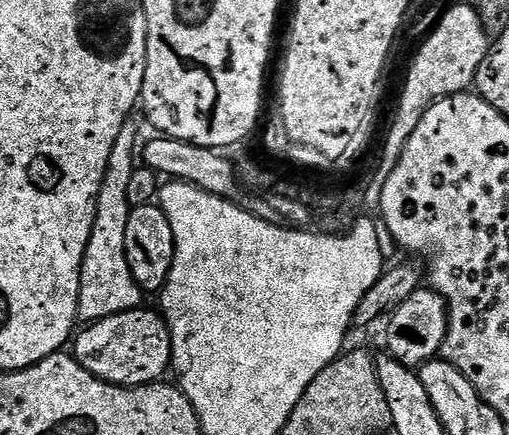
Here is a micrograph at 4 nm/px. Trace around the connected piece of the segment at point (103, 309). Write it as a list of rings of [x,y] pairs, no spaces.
[[[135,118],[125,120],[123,128],[112,147],[108,158],[107,173],[97,199],[95,224],[92,227],[91,241],[84,255],[80,278],[80,298],[78,319],[85,324],[129,312],[142,305],[145,294],[131,274],[130,262],[126,256],[127,223],[130,217],[128,185],[137,169],[135,150],[139,138],[139,124]]]

